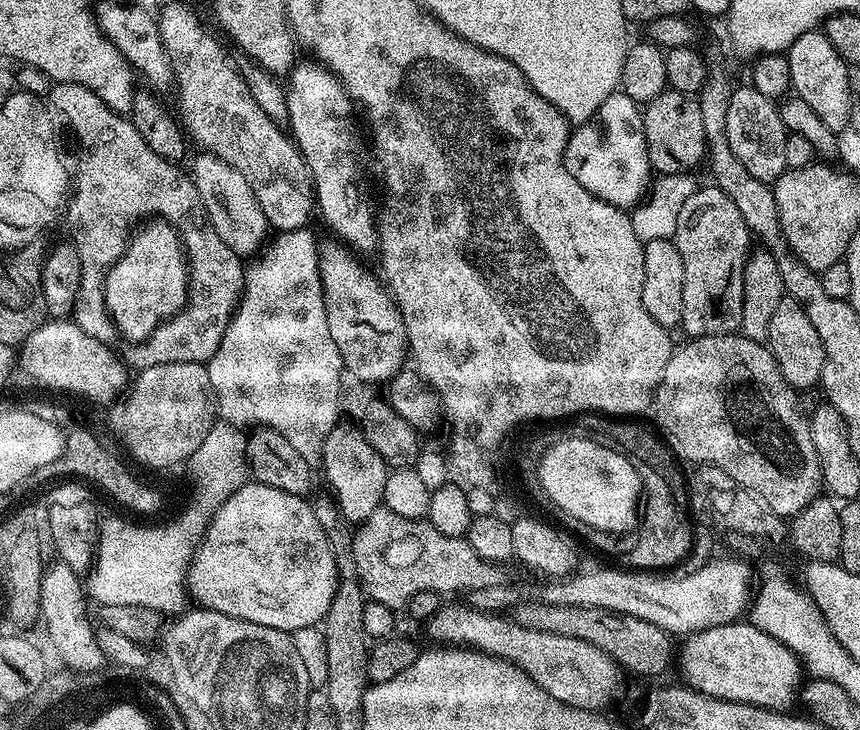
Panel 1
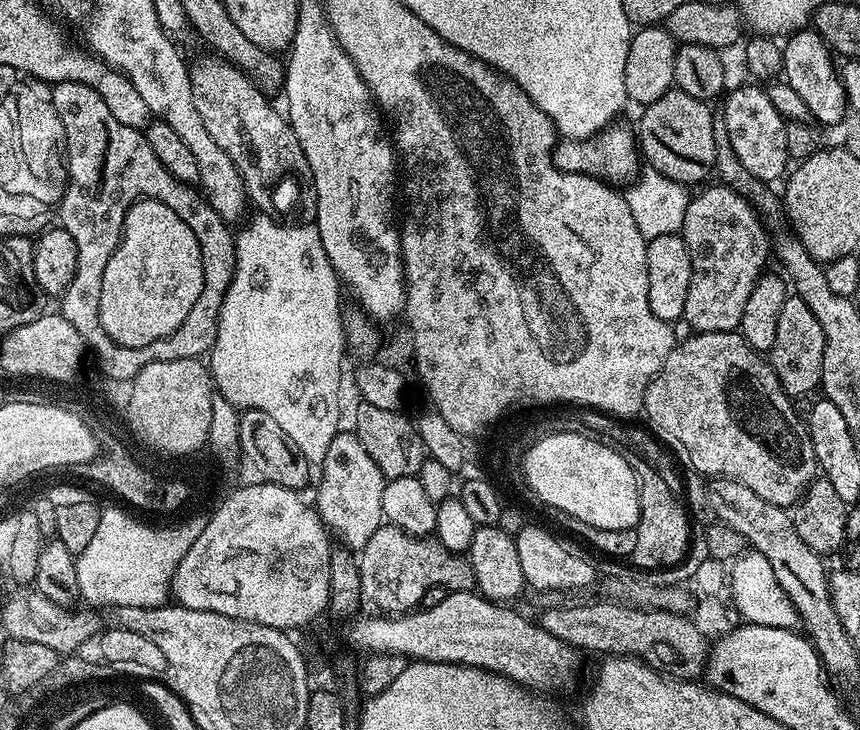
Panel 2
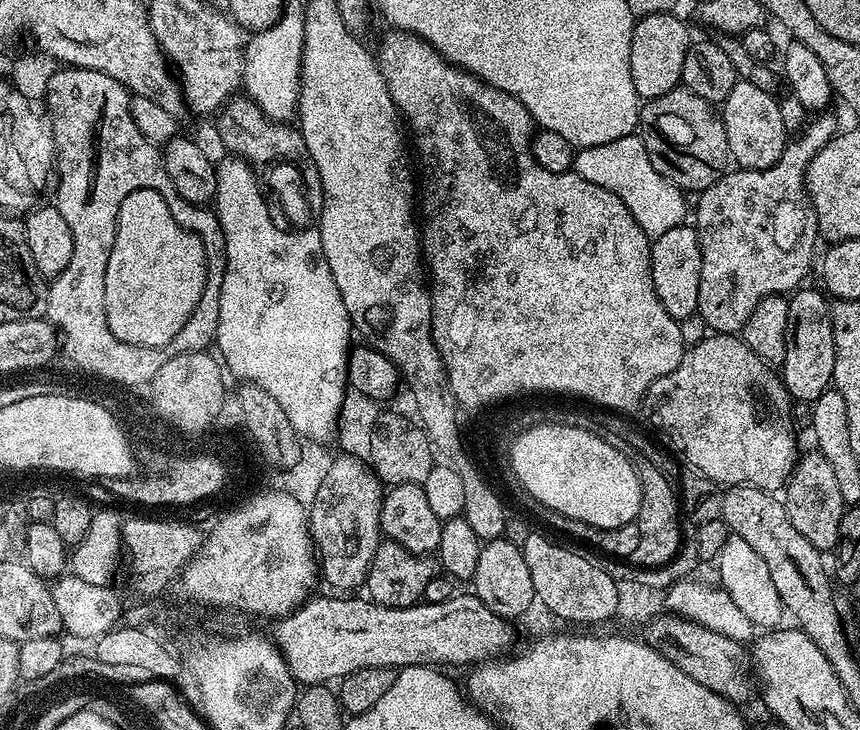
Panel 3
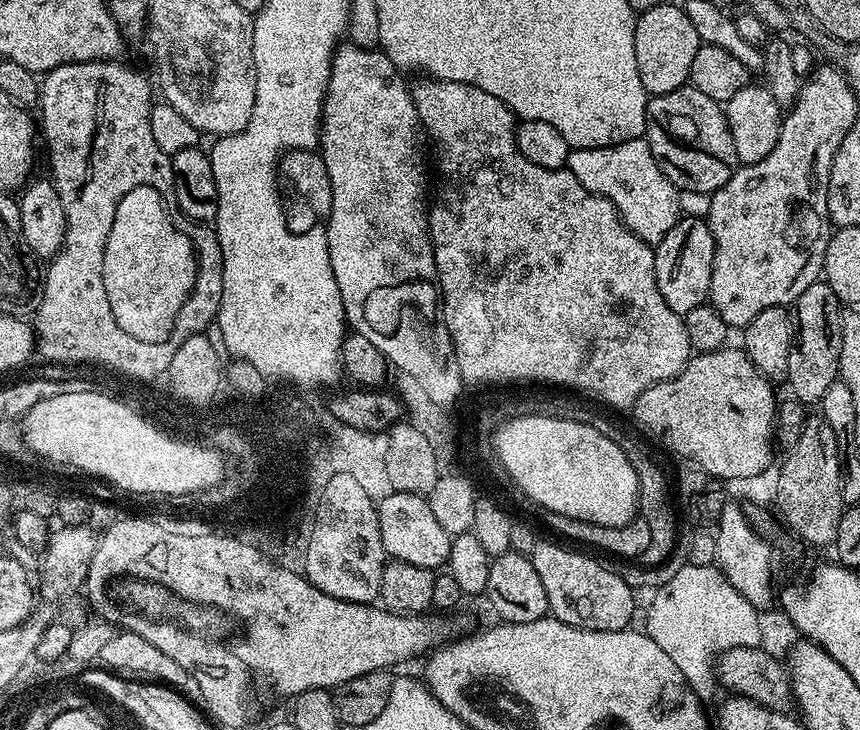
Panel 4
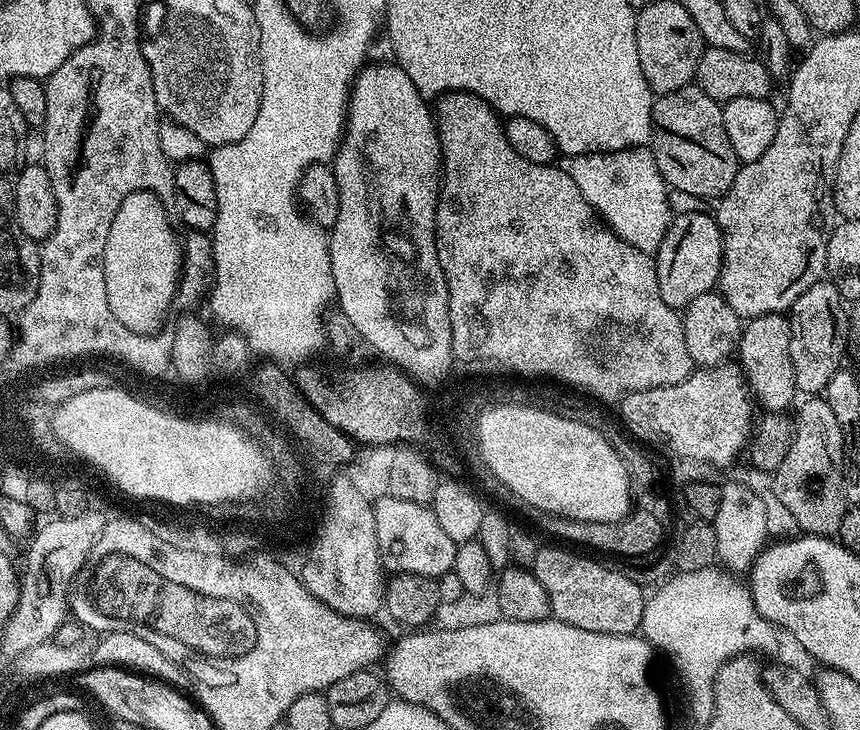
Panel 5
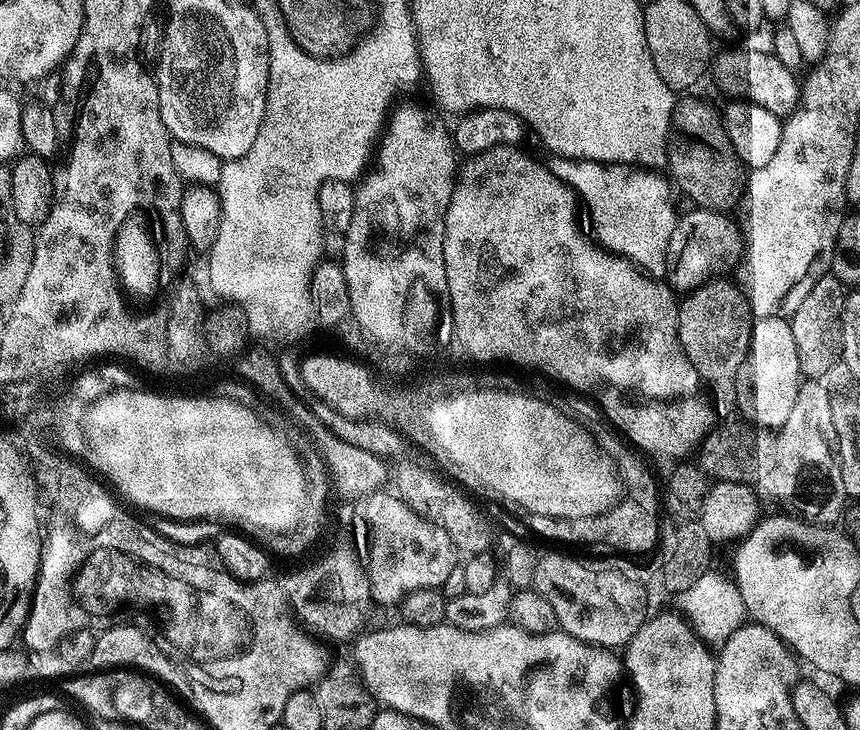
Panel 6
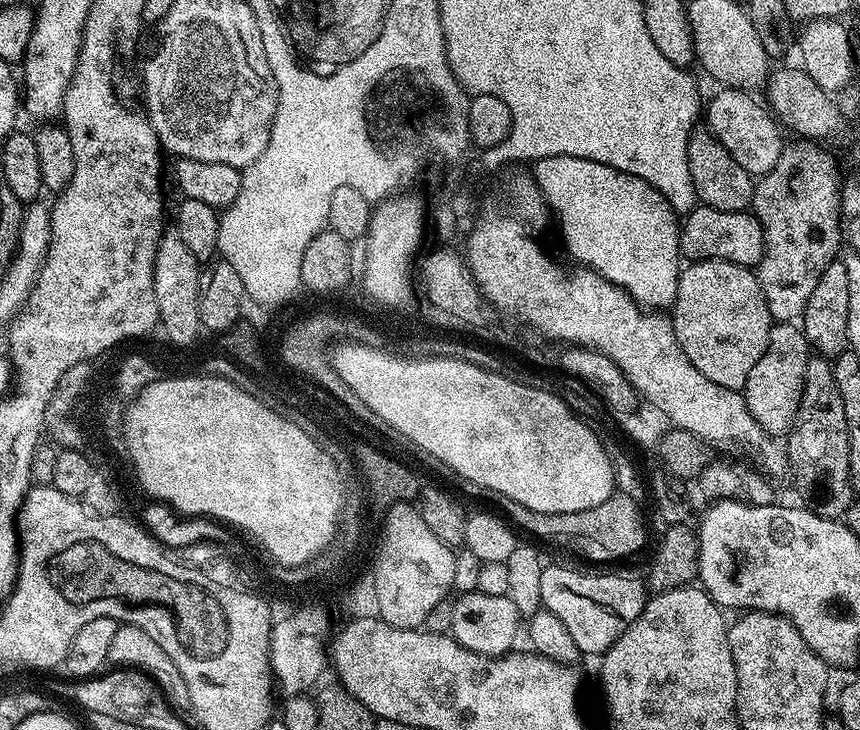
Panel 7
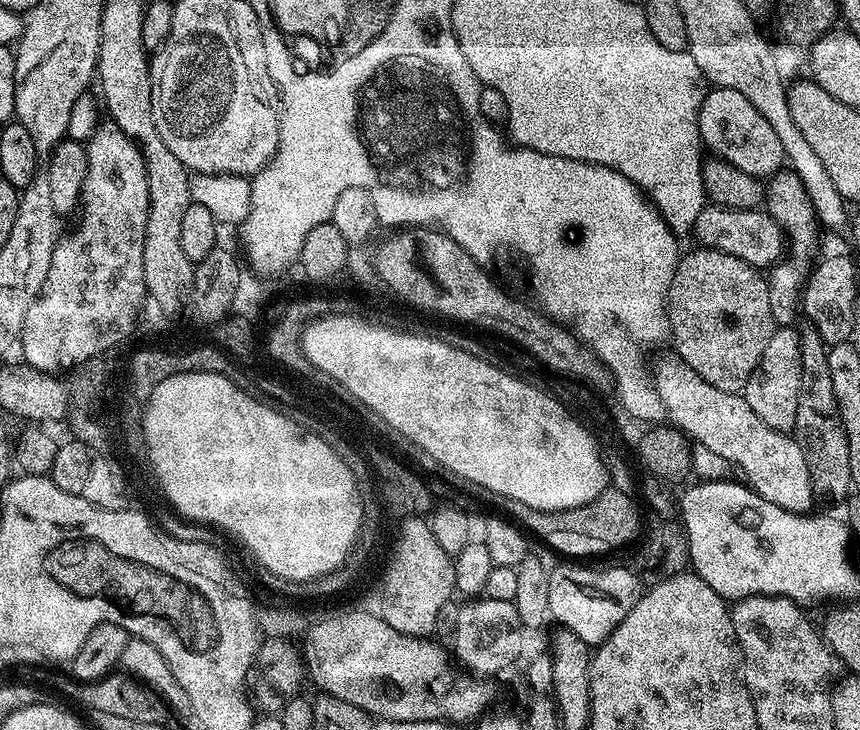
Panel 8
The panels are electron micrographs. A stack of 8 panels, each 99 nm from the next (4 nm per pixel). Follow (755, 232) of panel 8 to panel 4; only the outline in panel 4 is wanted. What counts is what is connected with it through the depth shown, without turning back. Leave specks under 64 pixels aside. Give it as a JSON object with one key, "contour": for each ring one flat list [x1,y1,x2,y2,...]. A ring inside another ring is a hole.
{"contour":[[685,215,654,248,654,278,658,282,658,294,679,316,685,316,699,304,708,300,710,274,714,262,714,238,708,229,707,219]]}

